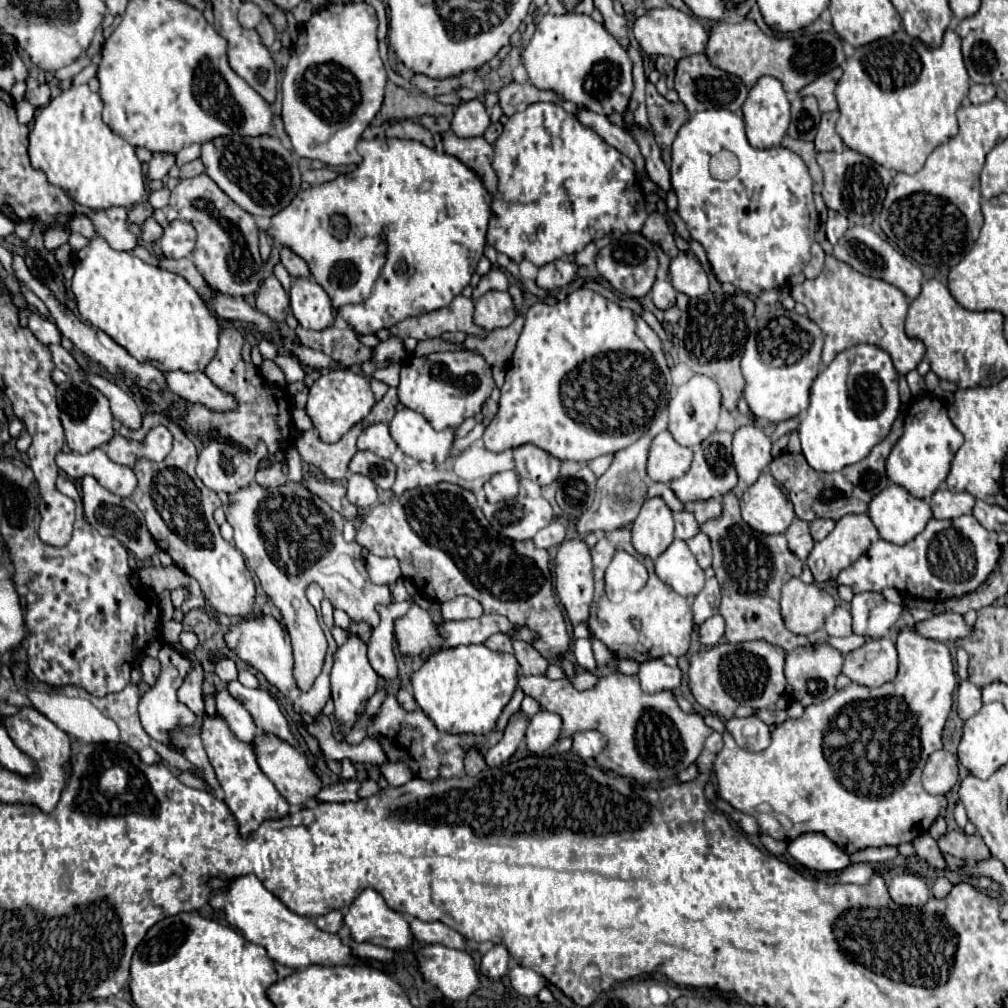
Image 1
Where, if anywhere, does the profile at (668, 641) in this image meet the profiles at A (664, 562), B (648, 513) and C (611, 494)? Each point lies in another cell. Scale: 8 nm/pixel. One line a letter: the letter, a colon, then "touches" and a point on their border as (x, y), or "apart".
A: touches (668, 584)
B: touches (635, 548)
C: touches (615, 529)

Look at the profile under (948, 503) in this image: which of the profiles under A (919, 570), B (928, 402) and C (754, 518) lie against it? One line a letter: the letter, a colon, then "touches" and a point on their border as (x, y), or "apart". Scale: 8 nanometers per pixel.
A: touches (951, 518)
B: touches (935, 491)
C: apart

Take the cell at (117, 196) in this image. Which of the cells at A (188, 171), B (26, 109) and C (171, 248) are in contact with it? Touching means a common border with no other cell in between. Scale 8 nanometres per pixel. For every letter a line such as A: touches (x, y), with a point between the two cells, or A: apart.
A: apart
B: touches (33, 117)
C: apart

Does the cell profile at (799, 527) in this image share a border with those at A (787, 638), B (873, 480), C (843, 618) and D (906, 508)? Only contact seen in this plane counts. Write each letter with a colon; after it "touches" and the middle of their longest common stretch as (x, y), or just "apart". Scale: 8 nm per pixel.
A: touches (791, 551)
B: touches (803, 519)
C: apart
D: apart

